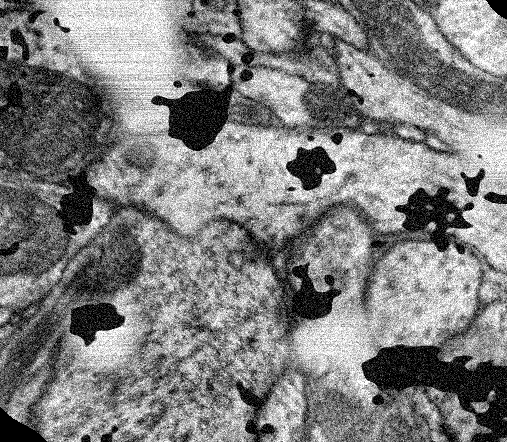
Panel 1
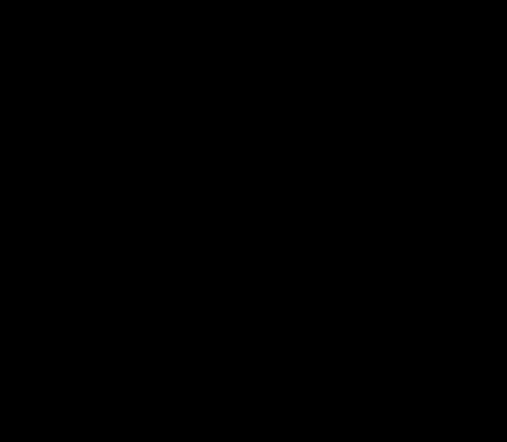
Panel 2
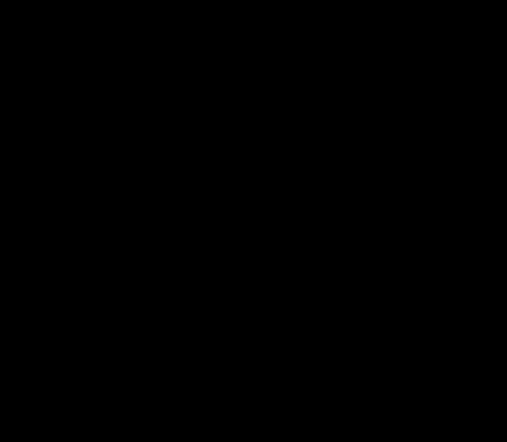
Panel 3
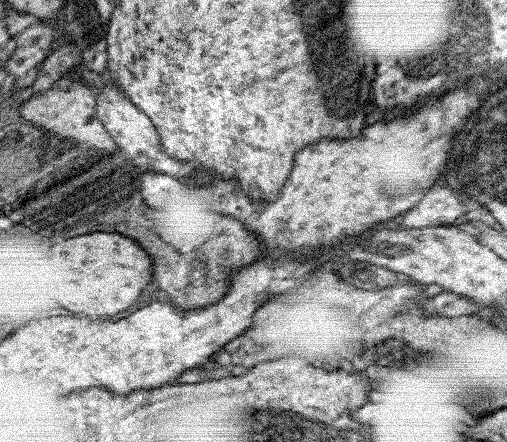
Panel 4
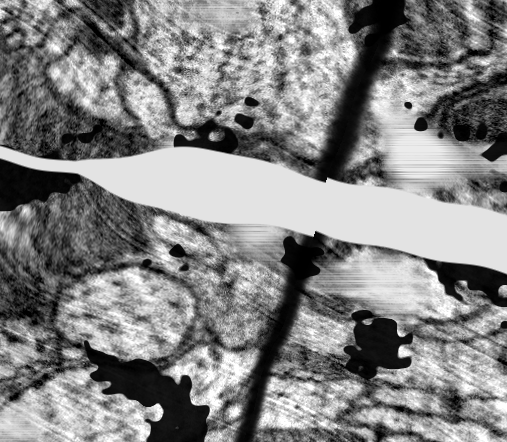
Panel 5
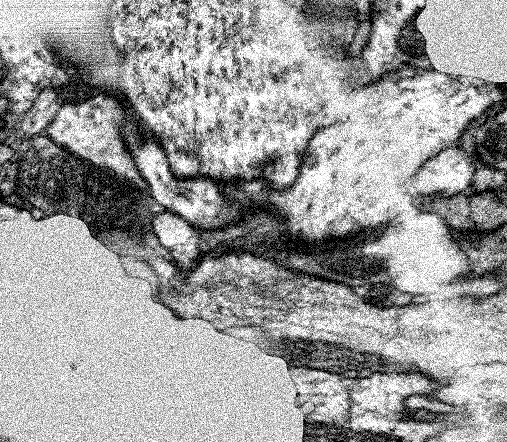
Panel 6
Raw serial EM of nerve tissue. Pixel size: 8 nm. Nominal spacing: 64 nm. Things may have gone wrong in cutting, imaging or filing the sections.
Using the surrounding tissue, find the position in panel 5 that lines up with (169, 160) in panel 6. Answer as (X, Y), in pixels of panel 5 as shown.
(174, 113)

